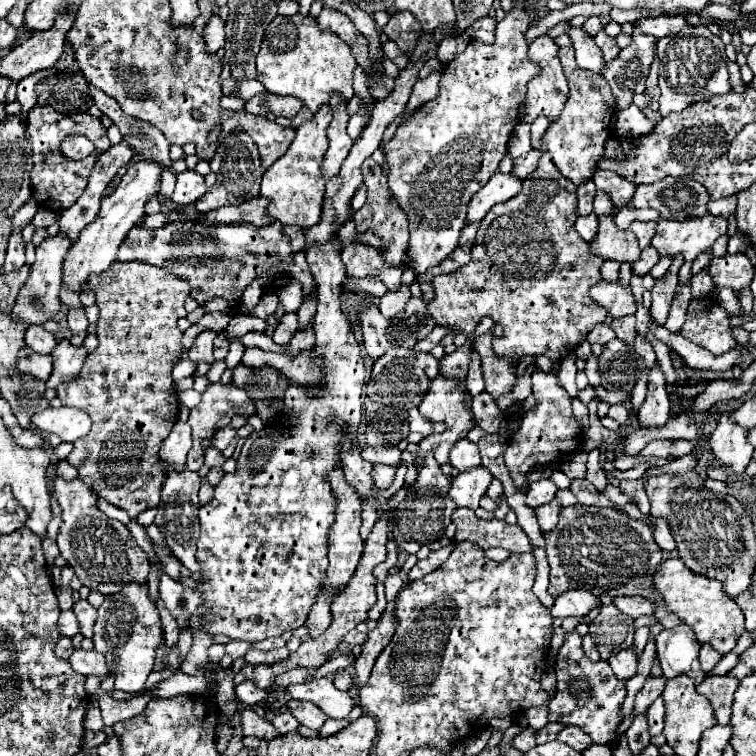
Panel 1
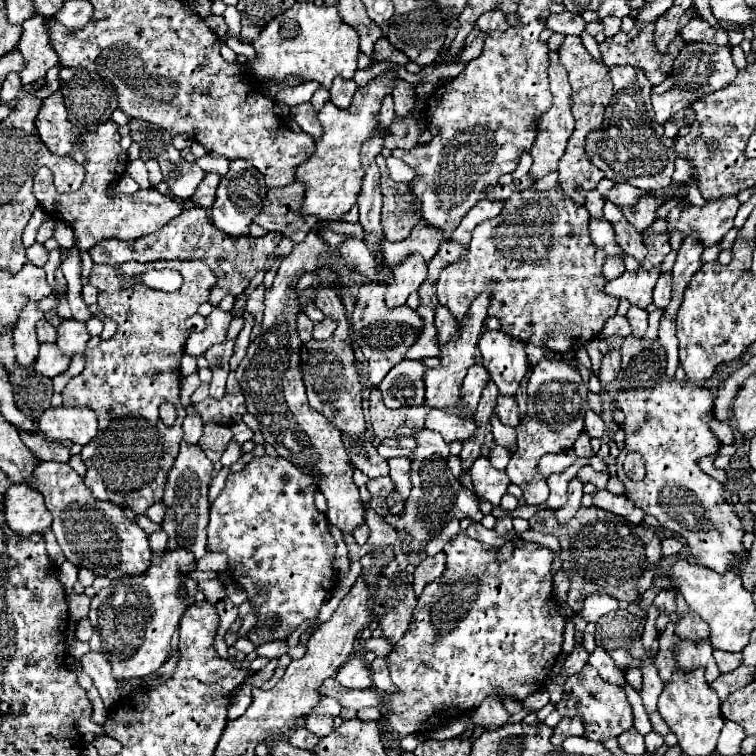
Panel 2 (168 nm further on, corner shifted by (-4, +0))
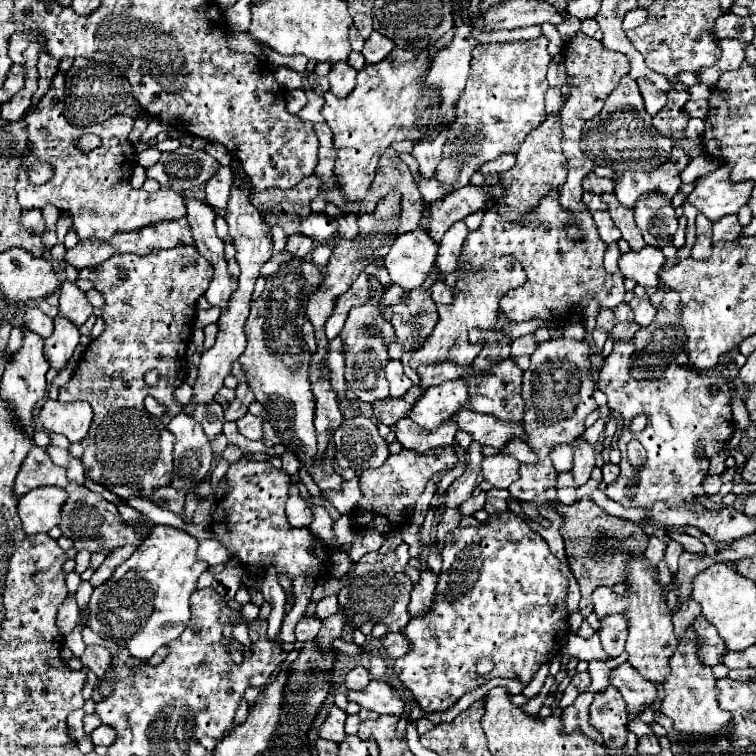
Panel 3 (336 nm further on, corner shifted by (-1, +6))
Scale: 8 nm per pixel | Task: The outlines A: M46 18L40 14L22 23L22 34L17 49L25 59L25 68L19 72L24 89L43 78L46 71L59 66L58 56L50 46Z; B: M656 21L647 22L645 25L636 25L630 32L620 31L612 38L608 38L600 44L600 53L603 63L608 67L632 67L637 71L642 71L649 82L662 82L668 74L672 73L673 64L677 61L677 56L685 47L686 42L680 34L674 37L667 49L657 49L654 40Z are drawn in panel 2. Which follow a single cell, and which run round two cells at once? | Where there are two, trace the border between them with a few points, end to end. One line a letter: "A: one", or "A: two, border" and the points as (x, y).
A: one
B: one

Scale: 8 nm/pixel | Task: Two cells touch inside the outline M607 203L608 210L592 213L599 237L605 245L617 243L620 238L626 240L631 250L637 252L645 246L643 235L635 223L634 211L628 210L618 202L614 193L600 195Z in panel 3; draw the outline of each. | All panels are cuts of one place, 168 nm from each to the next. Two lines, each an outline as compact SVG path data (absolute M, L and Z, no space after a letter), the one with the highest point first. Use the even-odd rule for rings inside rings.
M603 193L600 196L603 202L607 203L611 219L621 232L623 240L626 240L631 250L635 252L641 250L645 246L645 242L637 223L635 223L634 211L622 206L614 193Z
M608 210L593 212L592 218L599 237L605 242L605 245L617 243L622 238L622 234L615 226Z

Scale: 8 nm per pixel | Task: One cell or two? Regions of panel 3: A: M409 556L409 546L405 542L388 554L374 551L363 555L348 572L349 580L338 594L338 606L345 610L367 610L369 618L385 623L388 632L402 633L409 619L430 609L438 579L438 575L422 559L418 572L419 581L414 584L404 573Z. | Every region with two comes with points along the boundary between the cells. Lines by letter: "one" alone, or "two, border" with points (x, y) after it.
A: two, border (414, 584), (411, 587), (407, 607), (411, 617)

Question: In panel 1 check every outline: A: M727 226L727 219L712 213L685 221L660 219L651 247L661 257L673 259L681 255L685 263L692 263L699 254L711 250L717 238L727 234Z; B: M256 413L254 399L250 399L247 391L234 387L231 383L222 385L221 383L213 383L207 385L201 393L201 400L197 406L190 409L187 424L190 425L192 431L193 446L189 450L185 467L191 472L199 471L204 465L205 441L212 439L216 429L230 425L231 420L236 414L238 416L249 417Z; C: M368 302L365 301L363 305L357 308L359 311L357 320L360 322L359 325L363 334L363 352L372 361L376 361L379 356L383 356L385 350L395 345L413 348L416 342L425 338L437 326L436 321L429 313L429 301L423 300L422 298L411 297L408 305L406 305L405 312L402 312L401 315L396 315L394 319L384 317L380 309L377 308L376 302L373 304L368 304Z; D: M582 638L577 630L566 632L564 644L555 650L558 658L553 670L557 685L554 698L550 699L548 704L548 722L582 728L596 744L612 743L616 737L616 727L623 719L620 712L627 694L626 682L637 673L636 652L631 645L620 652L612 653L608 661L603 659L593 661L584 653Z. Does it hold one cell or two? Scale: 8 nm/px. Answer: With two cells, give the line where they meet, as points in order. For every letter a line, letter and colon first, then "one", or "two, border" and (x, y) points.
A: one
B: one
C: one
D: two, border (607, 661), (613, 672), (618, 677), (626, 680)

